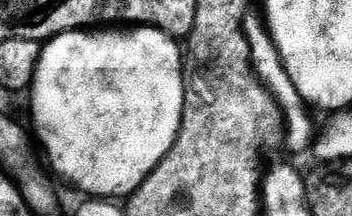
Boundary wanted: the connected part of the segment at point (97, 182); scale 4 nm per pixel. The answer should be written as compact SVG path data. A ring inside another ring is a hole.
M154 27L76 31L46 42L45 56L40 58L30 94L35 104L35 121L43 128L47 153L55 157L60 175L87 193L83 195L91 199L130 198L169 155L183 127L183 108L189 96L188 82L183 82L183 53L179 45L176 38Z

